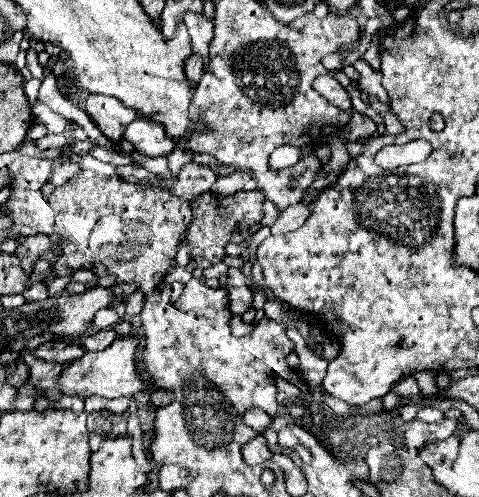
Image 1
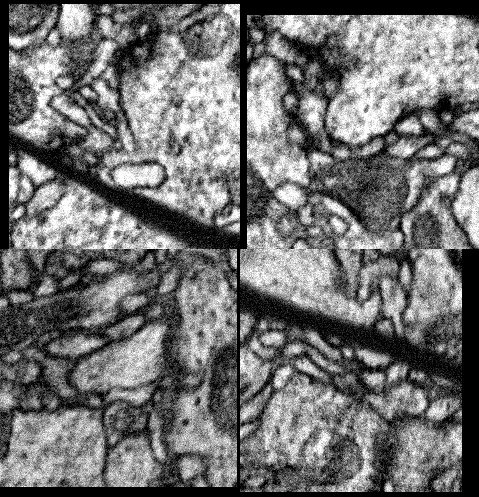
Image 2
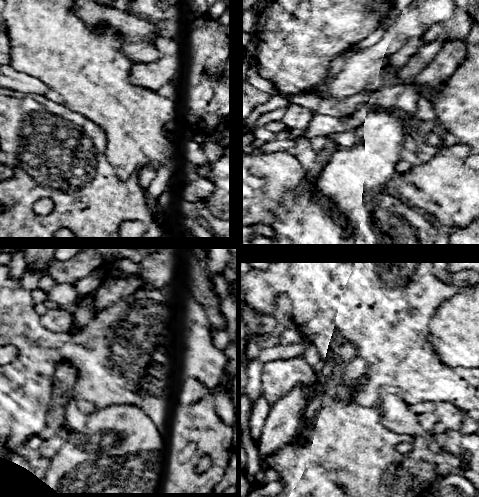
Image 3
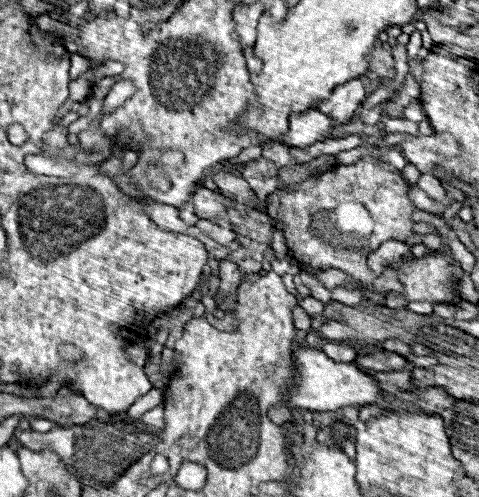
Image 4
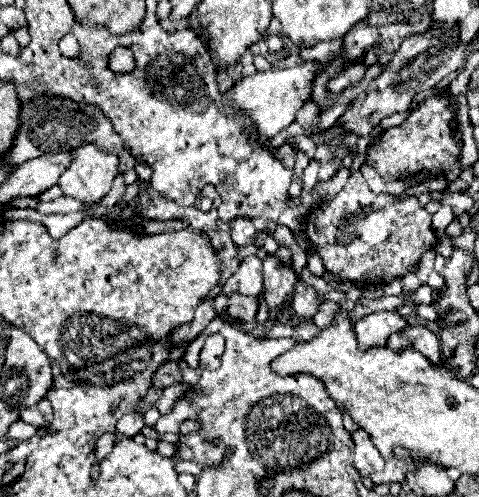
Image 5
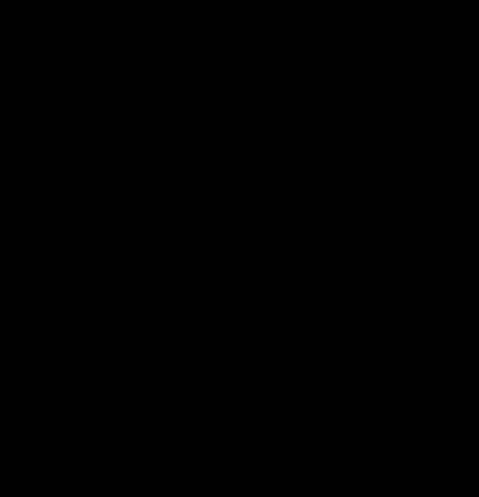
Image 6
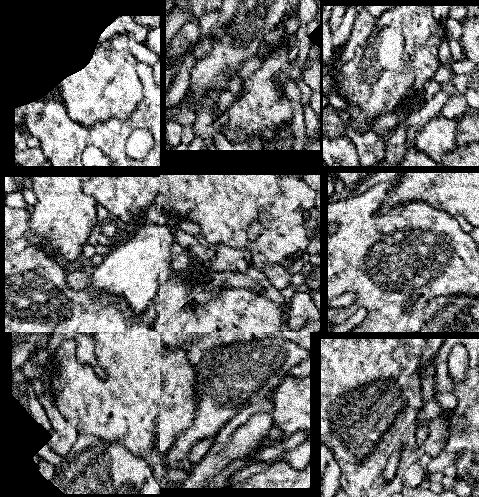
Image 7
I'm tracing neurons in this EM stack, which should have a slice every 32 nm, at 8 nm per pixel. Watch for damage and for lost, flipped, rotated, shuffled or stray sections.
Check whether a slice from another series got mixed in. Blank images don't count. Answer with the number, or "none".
none

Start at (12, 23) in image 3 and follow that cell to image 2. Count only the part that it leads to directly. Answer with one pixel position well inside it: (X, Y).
(264, 260)

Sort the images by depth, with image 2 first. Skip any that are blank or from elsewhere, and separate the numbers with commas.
2, 1, 4, 7, 5, 3

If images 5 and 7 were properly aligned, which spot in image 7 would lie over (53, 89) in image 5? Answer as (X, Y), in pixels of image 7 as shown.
(227, 340)

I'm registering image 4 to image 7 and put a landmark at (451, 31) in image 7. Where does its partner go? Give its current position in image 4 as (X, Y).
(408, 173)

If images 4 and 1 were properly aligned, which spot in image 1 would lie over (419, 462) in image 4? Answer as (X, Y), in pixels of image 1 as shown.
(26, 456)

